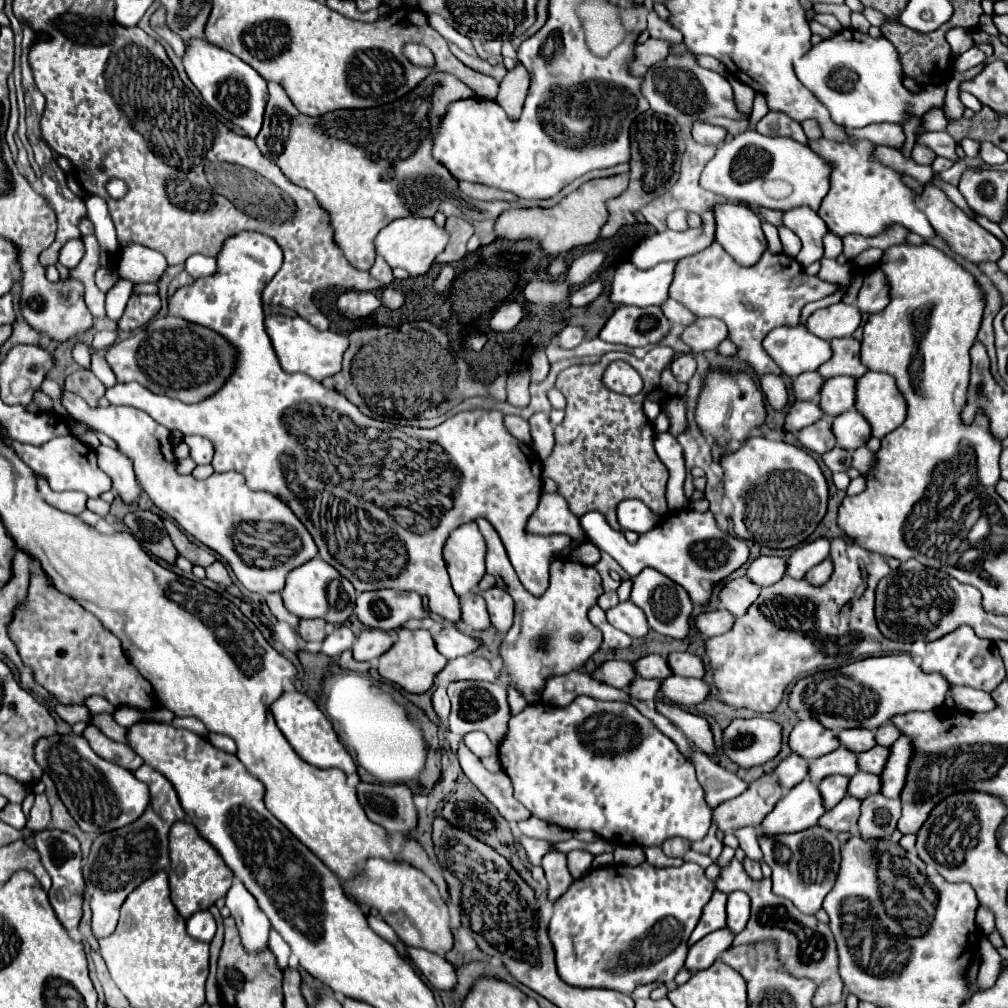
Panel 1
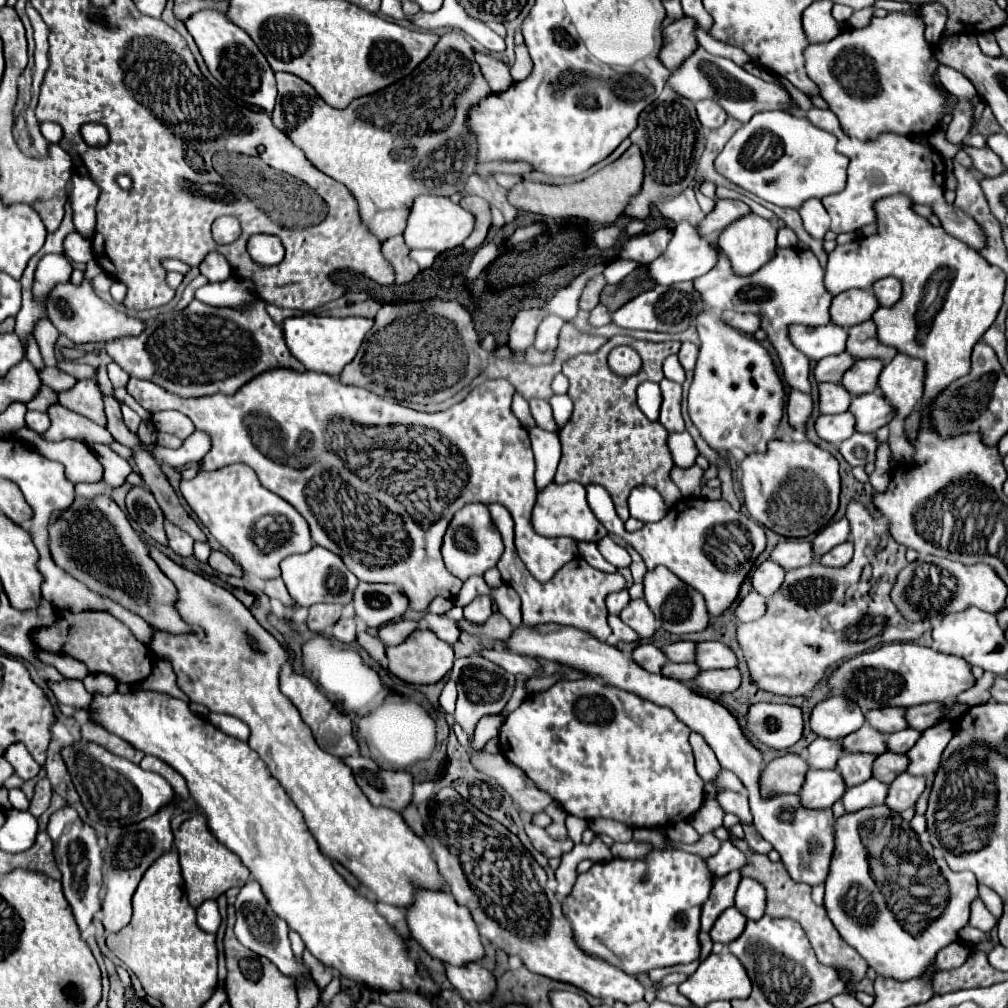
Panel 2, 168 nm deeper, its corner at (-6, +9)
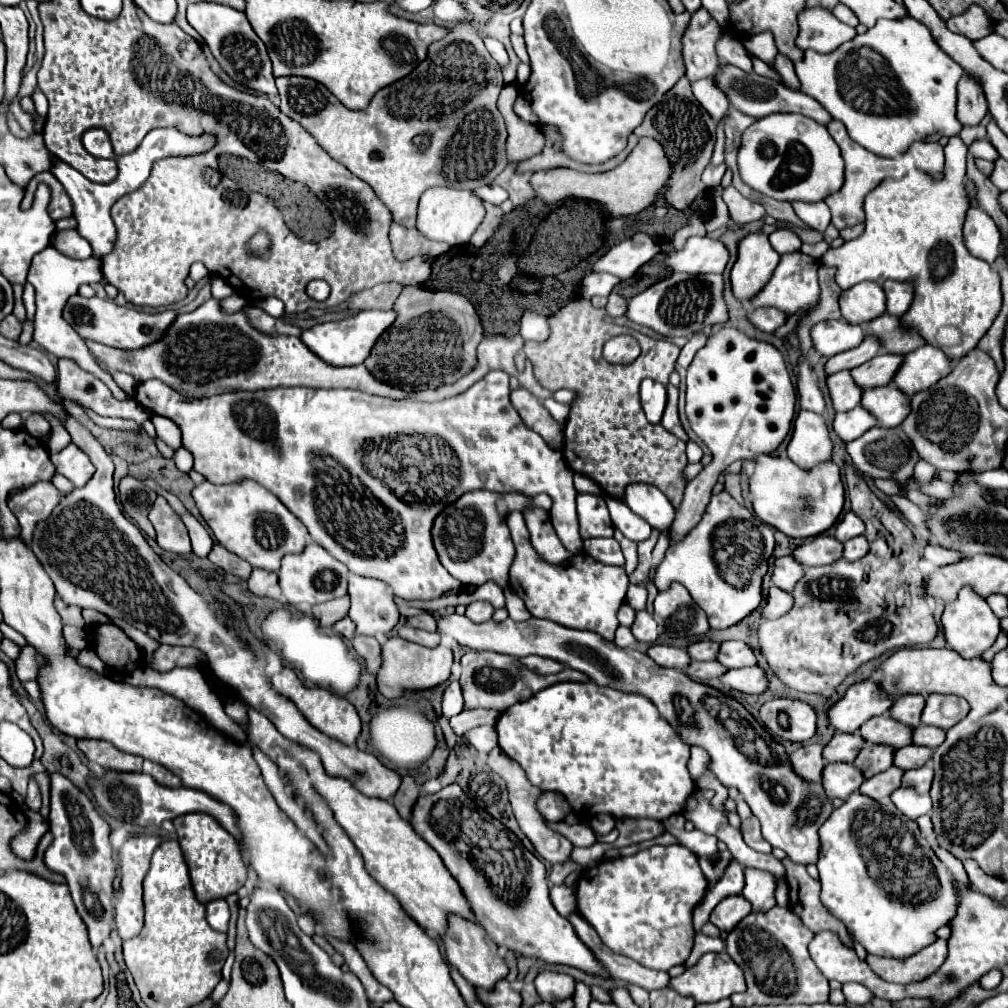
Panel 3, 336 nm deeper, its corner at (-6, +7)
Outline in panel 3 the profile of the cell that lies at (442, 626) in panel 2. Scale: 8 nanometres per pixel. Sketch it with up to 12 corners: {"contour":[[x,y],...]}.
{"contour":[[430,613],[408,617],[408,623],[438,633],[438,623]]}

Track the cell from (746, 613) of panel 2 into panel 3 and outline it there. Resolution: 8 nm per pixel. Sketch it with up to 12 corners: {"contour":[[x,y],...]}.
{"contour":[[770,587],[762,619],[776,619],[792,607],[792,595]]}

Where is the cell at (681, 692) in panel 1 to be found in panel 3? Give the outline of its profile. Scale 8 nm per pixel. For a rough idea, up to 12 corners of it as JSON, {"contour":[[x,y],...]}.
{"contour":[[760,667],[730,669],[720,681],[740,693],[762,693]]}

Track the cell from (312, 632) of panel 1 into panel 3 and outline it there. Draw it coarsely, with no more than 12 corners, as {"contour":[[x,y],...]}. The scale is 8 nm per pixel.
{"contour":[[348,597],[314,605],[312,615],[332,627],[348,615]]}

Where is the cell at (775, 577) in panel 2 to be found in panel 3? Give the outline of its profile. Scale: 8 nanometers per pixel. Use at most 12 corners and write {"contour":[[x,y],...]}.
{"contour":[[790,555],[774,561],[772,585],[792,591],[804,567]]}

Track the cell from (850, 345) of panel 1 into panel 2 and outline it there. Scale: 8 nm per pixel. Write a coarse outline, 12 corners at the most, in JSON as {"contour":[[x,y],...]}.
{"contour":[[872,319],[850,329],[846,351],[890,363],[898,349],[878,341]]}

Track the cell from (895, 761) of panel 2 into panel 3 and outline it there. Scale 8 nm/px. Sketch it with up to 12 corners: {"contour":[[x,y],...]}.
{"contour":[[918,745],[894,753],[894,765],[908,771],[928,763],[932,749]]}

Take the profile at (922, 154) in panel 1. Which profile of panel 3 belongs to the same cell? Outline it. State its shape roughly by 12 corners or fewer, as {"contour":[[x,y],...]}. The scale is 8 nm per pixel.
{"contour":[[964,75],[958,83],[958,121],[976,127],[988,105],[980,85]]}

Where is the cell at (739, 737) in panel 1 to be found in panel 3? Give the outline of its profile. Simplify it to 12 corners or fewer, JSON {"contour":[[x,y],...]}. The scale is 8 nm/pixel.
{"contour":[[794,699],[760,707],[764,727],[784,741],[816,733],[816,713]]}

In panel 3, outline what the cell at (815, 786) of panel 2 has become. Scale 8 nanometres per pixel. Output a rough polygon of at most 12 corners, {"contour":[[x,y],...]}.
{"contour":[[828,763],[822,787],[830,799],[850,797],[862,781],[852,763]]}

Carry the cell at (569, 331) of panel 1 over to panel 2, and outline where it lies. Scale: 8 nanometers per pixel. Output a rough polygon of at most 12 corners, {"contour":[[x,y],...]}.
{"contour":[[596,305],[590,313],[590,325],[602,327],[612,321],[606,305]]}

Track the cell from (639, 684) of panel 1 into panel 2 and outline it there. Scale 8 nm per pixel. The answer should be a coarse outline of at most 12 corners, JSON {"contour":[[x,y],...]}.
{"contour":[[666,663],[662,675],[690,681],[702,669],[696,663]]}

